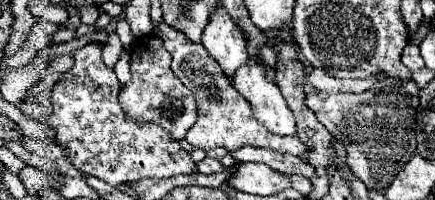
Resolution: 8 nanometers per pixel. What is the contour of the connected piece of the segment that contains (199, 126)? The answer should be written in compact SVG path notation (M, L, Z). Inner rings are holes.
M161 23L161 27L159 27L159 37L161 37L165 49L173 57L173 61L171 61L173 73L181 79L181 83L185 87L189 87L195 93L195 99L197 99L199 117L197 117L195 125L185 135L185 139L191 143L193 149L209 151L213 147L223 147L227 151L237 151L243 145L251 145L251 147L273 149L279 153L291 153L297 157L301 157L305 153L307 147L303 145L303 141L299 137L275 137L263 125L257 123L257 119L251 113L251 105L247 105L247 101L233 89L231 81L225 77L219 63L213 57L209 57L209 53L203 49L203 45L195 45L195 43L187 41L187 37L183 33L179 33L177 29L171 29L165 23Z

